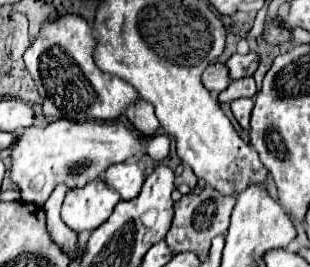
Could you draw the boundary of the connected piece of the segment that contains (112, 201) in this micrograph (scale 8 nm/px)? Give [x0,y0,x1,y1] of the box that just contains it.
[61,177,121,233]

